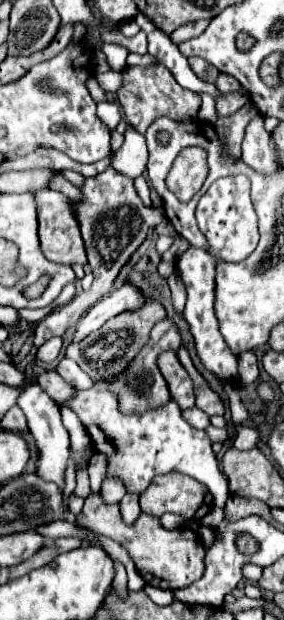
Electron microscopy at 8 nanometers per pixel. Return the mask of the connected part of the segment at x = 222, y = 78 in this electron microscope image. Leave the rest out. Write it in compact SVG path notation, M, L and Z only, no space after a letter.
M220 74L216 81L216 86L221 93L230 93L230 92L239 92L241 90L241 86L239 86L239 82L235 80L235 78L229 78L227 74Z

